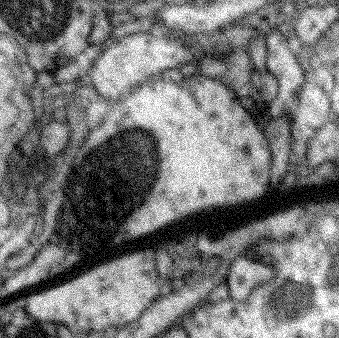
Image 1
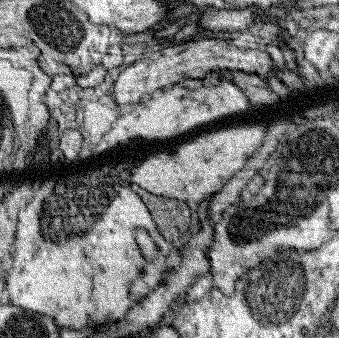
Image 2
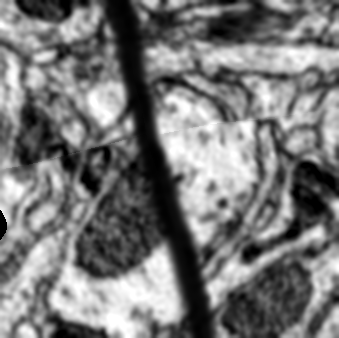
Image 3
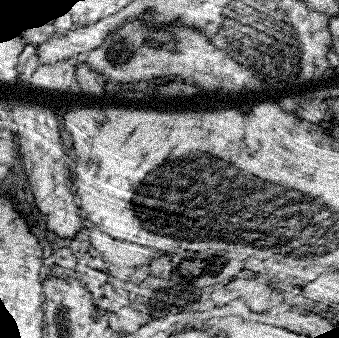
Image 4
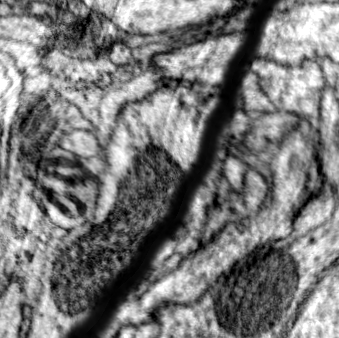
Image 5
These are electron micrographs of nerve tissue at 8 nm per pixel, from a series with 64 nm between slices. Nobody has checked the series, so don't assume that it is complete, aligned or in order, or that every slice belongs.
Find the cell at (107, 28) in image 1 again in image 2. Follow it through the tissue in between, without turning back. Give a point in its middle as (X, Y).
(114, 58)

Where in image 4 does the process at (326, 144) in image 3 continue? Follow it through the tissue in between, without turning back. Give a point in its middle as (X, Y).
(284, 43)

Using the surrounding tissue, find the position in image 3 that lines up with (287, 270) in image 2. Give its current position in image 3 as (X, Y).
(283, 281)

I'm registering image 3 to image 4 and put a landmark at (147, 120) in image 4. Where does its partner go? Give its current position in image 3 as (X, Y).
(210, 164)

